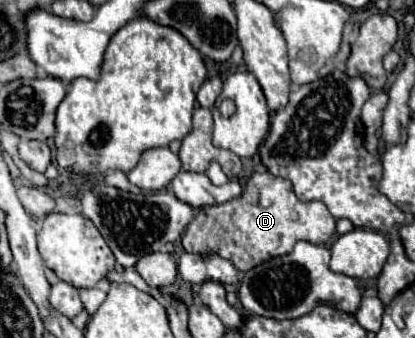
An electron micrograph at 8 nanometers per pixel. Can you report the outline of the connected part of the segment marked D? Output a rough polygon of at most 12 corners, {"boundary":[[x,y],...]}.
{"boundary":[[253,173],[241,197],[203,207],[187,253],[239,273],[323,245],[335,217],[287,179]]}

